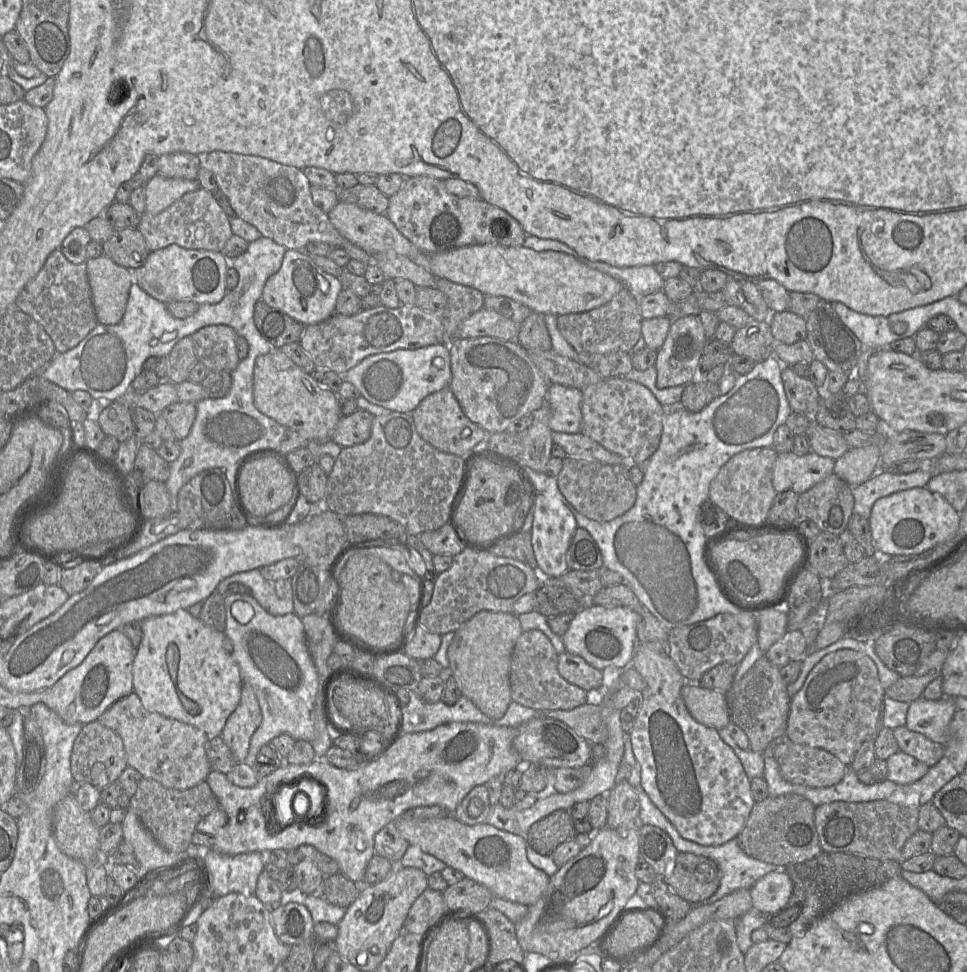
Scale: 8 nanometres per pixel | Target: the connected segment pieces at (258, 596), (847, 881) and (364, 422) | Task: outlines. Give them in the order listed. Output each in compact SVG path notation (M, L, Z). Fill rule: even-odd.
M253 569L223 579L216 591L224 594L225 588L236 582L247 586L250 595L270 614L284 615L294 611L290 578L267 580L259 569Z
M821 852L801 863L786 866L793 891L787 904L773 914L766 914L763 925L768 938L788 944L801 935L816 920L849 899L878 888L892 878L901 876L901 864L896 860L879 860L863 855Z
M360 409L353 414L342 416L331 440L342 448L364 443L371 435L374 417L371 413Z

